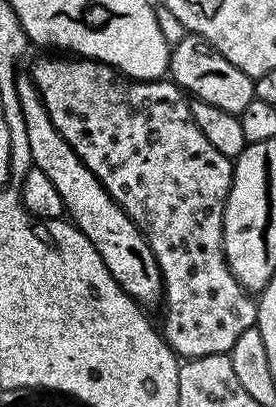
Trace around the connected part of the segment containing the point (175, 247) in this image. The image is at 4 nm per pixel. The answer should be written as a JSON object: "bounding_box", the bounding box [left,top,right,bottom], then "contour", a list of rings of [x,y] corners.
{"bounding_box":[28,54,258,360],"contour":[[[42,54],[28,73],[52,118],[52,126],[64,134],[64,142],[76,150],[80,162],[96,174],[106,193],[142,231],[162,272],[162,324],[160,331],[175,356],[195,360],[201,356],[225,356],[236,338],[258,322],[255,297],[240,286],[226,261],[222,245],[224,206],[234,180],[231,157],[220,154],[192,118],[190,100],[173,80],[131,80],[117,68],[99,60],[71,58],[66,54]]]}

